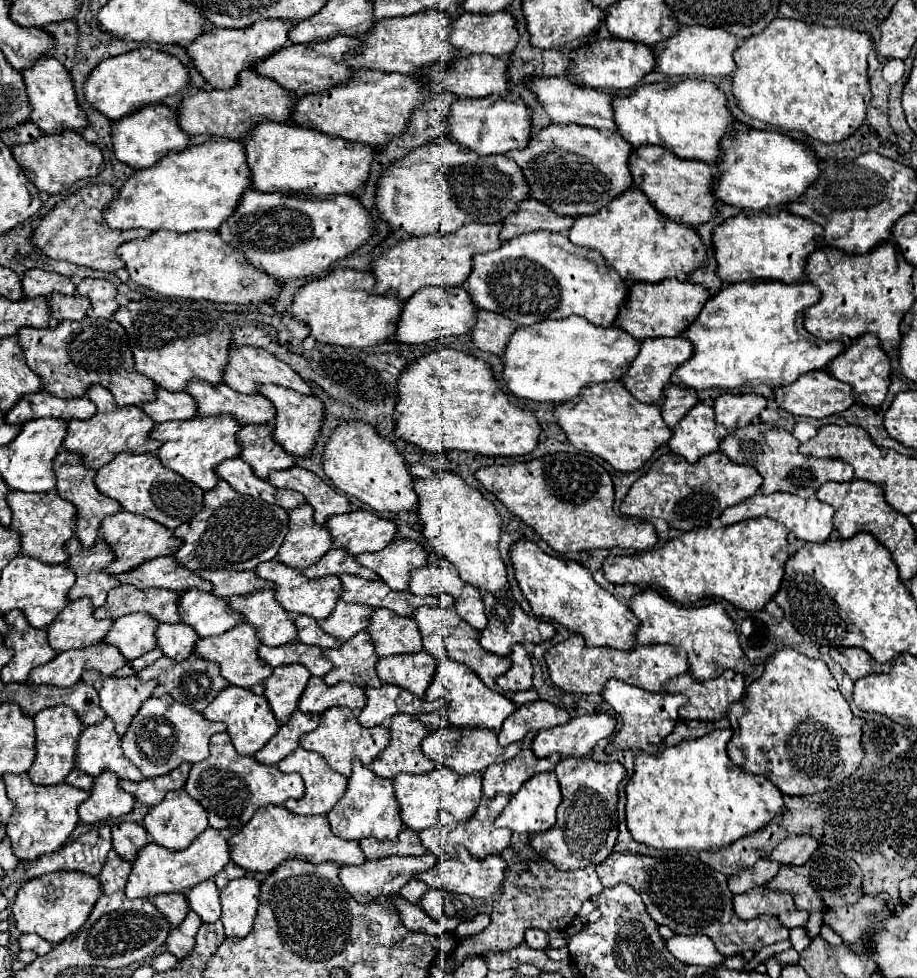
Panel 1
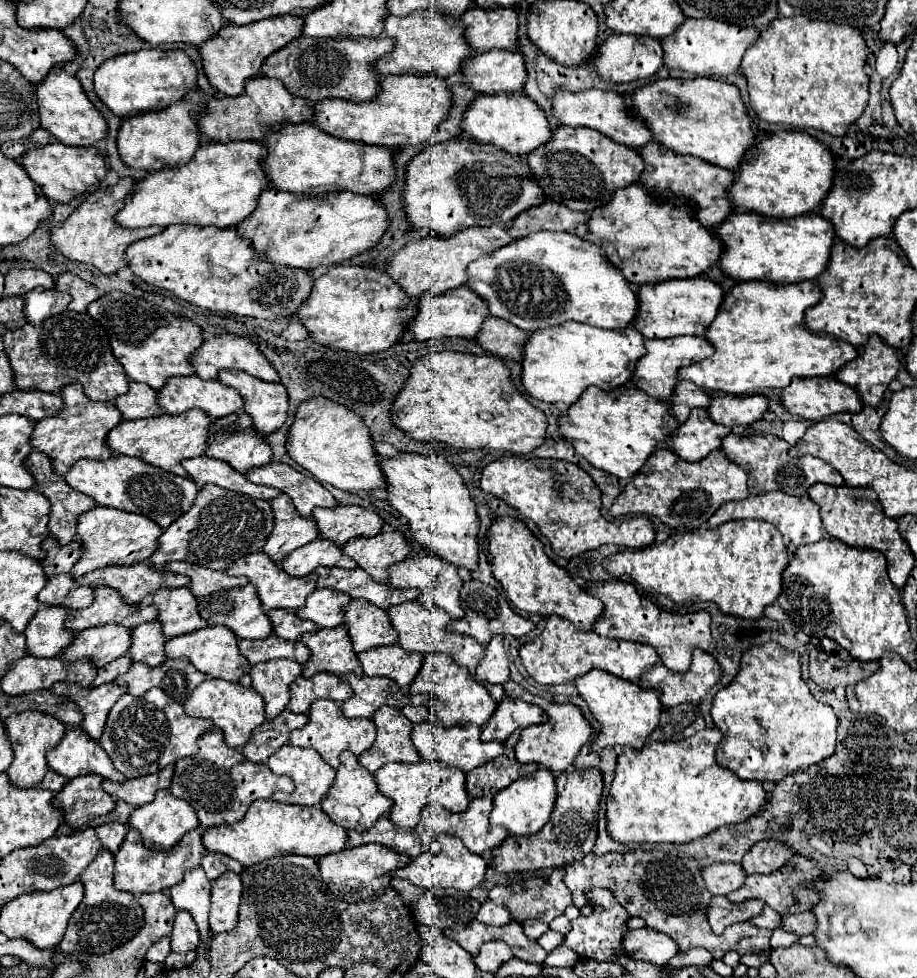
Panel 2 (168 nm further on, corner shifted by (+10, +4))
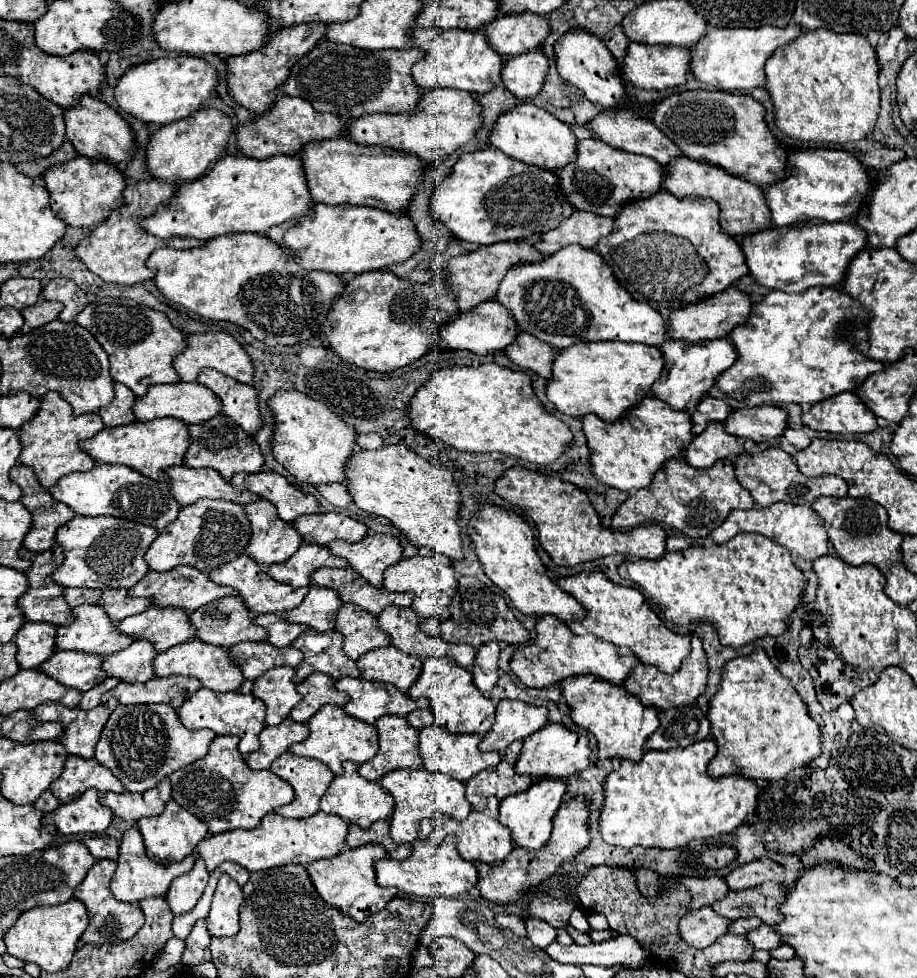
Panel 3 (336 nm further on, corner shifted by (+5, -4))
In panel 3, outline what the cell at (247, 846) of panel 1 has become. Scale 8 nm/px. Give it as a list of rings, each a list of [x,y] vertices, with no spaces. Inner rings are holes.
[[[267,813],[255,829],[233,829],[219,835],[209,835],[197,843],[197,853],[203,857],[209,871],[213,871],[223,861],[235,861],[247,871],[263,871],[271,867],[281,867],[289,863],[309,865],[319,859],[329,859],[345,849],[349,825],[337,815],[315,813],[305,819],[285,819],[277,813]]]

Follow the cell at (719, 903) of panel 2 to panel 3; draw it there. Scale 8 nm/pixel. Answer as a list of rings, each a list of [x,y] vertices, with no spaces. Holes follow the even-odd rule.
[[[701,907],[693,909],[687,913],[681,923],[679,931],[681,937],[695,949],[705,949],[711,943],[715,943],[719,937],[723,937],[729,931],[729,925],[733,921],[717,915],[711,907]]]

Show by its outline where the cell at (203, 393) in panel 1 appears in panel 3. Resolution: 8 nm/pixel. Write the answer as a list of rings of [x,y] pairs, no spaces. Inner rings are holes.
[[[173,383],[173,385],[153,385],[145,397],[139,397],[133,413],[139,421],[153,421],[159,417],[175,417],[175,419],[183,419],[185,423],[203,423],[209,421],[213,417],[217,417],[221,413],[221,401],[207,389],[201,387],[199,383]]]

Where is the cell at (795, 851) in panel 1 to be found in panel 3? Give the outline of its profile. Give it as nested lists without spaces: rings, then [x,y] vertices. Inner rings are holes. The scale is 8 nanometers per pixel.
[[[761,857],[761,859],[753,859],[751,863],[745,863],[737,869],[733,869],[725,879],[727,879],[727,885],[731,887],[731,891],[741,891],[741,889],[757,887],[765,881],[783,883],[785,869],[783,869],[783,865],[775,863],[773,859]]]

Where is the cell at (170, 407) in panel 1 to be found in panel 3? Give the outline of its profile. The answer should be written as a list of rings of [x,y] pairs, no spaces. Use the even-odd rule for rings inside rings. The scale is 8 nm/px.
[[[115,383],[115,399],[113,399],[113,403],[99,411],[99,415],[103,417],[103,423],[107,427],[135,423],[137,421],[135,415],[133,415],[135,401],[137,401],[137,395],[133,391],[129,391],[129,387],[125,387],[123,383]]]

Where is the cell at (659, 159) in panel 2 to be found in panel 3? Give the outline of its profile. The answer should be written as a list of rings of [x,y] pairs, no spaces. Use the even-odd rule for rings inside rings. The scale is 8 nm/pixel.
[[[685,155],[671,159],[671,163],[663,167],[663,173],[665,173],[663,189],[673,193],[675,197],[695,195],[695,197],[709,197],[709,199],[717,201],[719,209],[721,209],[721,229],[727,231],[727,235],[743,237],[747,233],[755,233],[755,231],[771,227],[769,209],[765,205],[765,195],[763,195],[761,187],[747,183],[739,177],[733,177],[727,171],[723,171],[721,167],[715,167],[709,163],[699,163]]]

